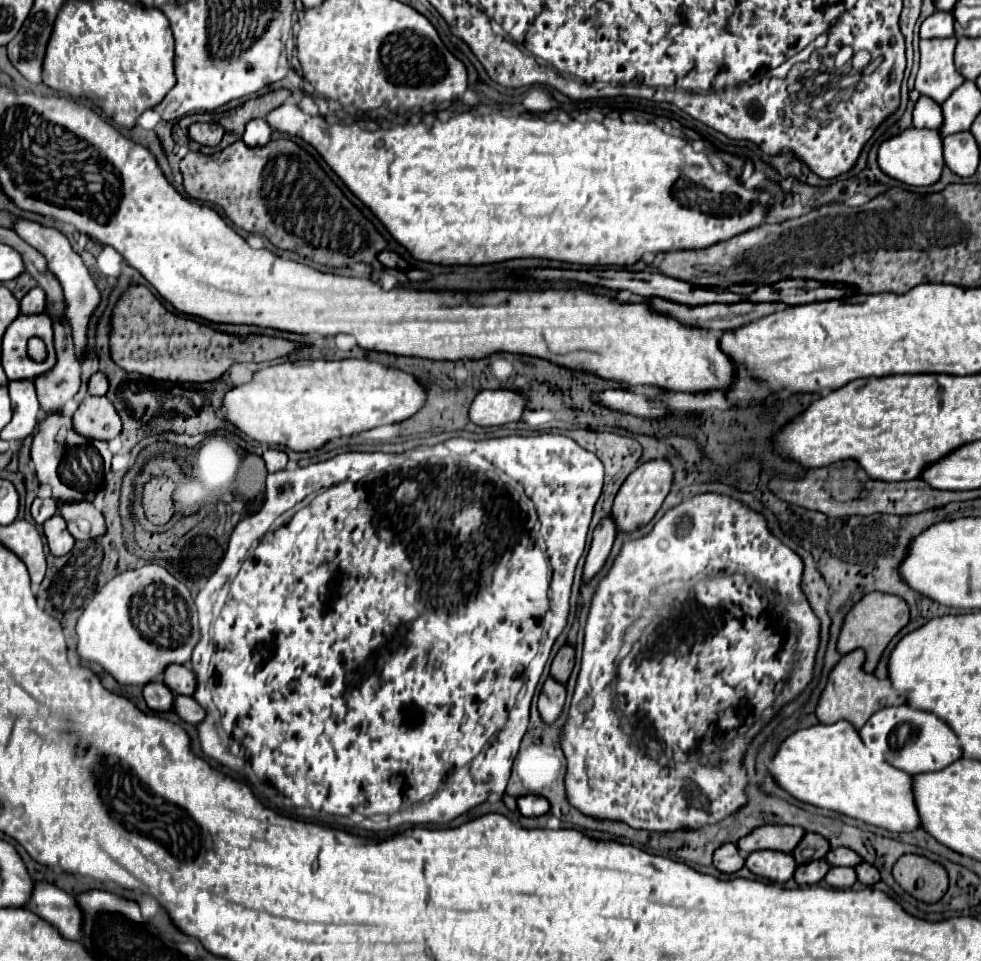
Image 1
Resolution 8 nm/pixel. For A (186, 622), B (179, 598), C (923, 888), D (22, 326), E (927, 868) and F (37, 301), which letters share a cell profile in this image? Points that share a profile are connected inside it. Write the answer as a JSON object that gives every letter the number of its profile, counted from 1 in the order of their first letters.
{"A":1,"B":1,"C":2,"D":3,"E":2,"F":4}

